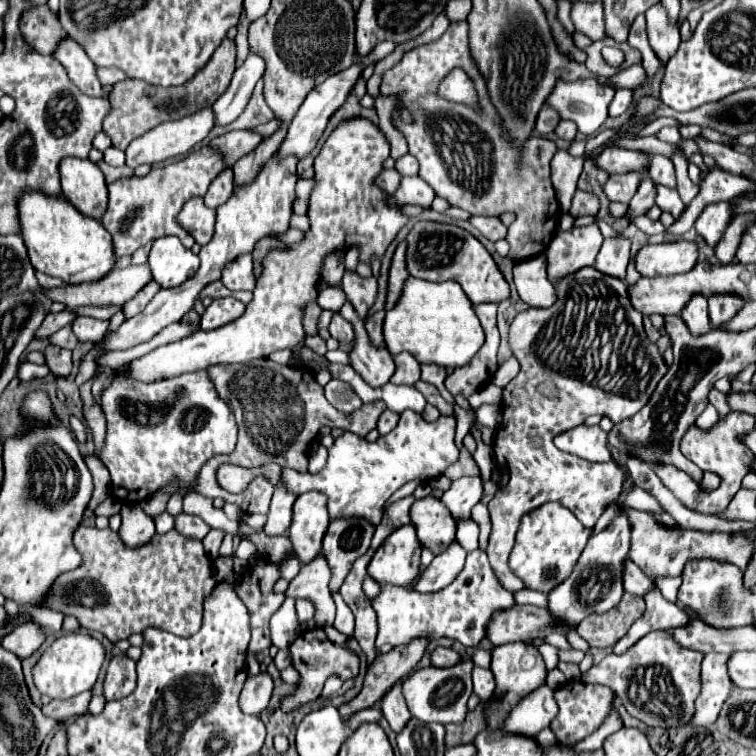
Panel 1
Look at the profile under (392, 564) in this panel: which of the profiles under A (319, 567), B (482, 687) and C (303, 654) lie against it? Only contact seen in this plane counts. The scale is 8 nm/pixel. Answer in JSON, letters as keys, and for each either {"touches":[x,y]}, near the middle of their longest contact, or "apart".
{"A":"apart","B":"apart","C":"apart"}

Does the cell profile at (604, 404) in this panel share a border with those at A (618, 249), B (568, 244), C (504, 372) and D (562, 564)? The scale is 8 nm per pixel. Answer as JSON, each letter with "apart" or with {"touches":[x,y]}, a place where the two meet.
{"A":{"touches":[606,274]},"B":{"touches":[572,273]},"C":{"touches":[519,369]},"D":{"touches":[519,526]}}

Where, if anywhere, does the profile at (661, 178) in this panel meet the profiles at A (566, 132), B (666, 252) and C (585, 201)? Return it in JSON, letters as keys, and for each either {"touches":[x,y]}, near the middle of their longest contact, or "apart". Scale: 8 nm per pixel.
{"A":"apart","B":"apart","C":"apart"}

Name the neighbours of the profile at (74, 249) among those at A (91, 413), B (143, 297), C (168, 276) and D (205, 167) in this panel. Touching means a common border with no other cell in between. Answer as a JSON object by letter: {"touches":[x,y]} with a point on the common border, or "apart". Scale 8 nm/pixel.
{"A":"apart","B":"apart","C":"apart","D":{"touches":[109,237]}}

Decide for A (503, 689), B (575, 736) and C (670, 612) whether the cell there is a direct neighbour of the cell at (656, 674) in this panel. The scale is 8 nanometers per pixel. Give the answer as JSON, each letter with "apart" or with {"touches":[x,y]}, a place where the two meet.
{"A":"apart","B":{"touches":[601,684]},"C":{"touches":[638,640]}}

